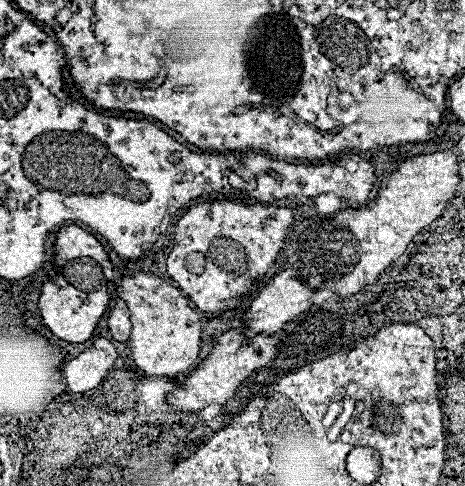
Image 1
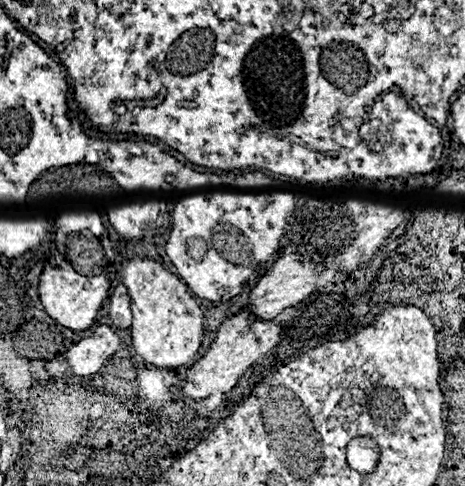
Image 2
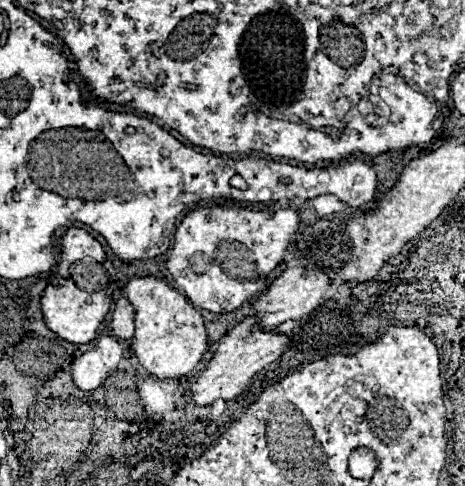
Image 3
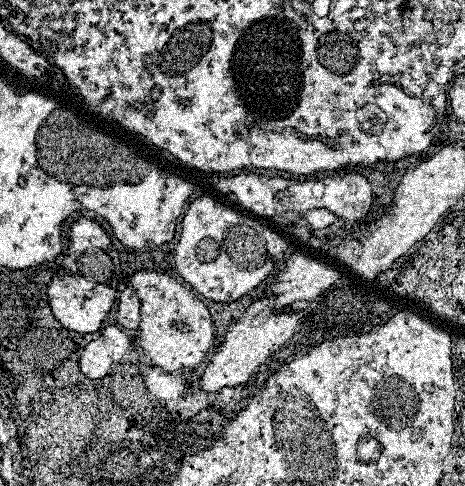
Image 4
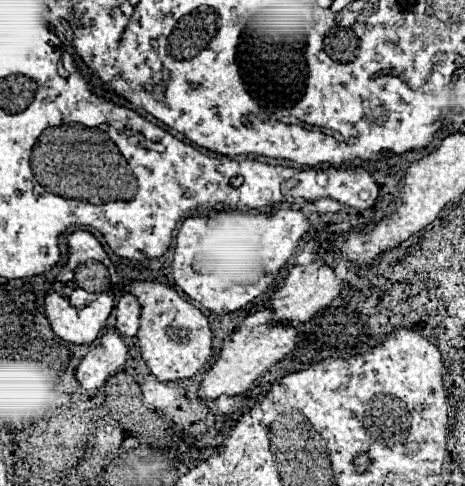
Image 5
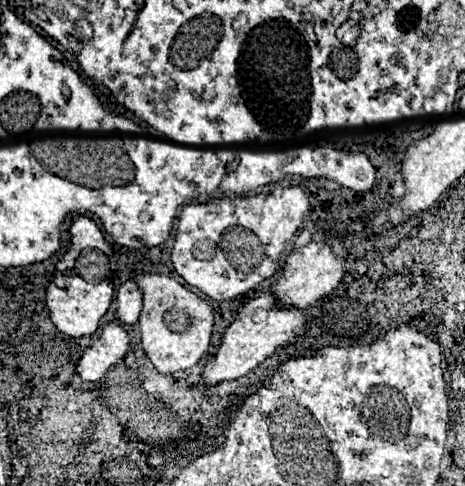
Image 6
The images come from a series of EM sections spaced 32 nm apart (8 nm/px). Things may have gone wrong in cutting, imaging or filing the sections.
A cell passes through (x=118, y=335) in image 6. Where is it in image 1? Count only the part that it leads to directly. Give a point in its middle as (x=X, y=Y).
(x=86, y=373)

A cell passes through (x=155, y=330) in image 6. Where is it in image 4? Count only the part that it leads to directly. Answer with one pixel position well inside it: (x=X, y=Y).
(x=177, y=332)

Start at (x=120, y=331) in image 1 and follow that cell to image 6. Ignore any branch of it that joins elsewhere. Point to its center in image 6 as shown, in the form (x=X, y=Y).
(x=130, y=299)

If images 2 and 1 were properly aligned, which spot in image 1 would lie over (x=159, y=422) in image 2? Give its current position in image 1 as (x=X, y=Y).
(x=160, y=431)

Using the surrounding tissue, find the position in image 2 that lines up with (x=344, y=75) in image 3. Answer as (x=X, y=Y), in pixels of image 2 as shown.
(x=345, y=99)

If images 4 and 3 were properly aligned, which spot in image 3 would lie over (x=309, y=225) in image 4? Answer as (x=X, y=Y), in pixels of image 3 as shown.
(x=316, y=210)

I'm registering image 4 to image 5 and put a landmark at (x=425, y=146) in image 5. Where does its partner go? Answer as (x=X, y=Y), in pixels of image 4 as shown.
(x=421, y=154)

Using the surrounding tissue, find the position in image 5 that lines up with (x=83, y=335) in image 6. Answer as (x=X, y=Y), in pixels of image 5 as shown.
(x=84, y=343)

